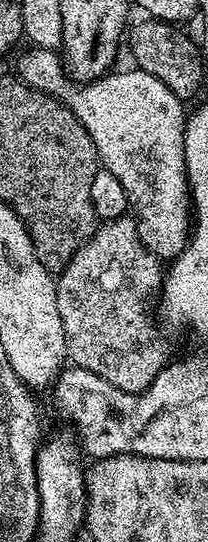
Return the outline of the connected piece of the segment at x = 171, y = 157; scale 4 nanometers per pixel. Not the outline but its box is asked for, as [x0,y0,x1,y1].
[16,48,192,260]

